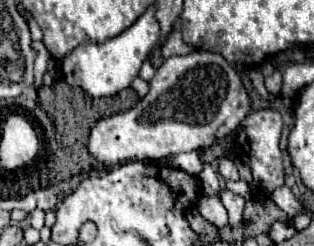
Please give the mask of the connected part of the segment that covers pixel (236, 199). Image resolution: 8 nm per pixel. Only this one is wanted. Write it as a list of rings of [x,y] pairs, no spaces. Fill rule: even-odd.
[[[220,191],[218,197],[220,197],[222,205],[226,207],[226,211],[230,215],[230,225],[232,227],[238,227],[242,223],[242,211],[244,211],[246,199],[242,195],[232,193],[232,191]]]

